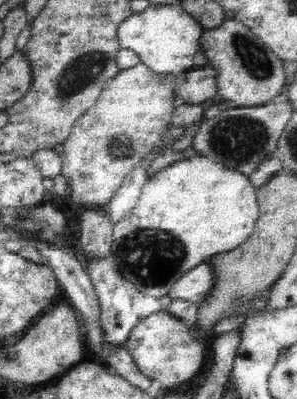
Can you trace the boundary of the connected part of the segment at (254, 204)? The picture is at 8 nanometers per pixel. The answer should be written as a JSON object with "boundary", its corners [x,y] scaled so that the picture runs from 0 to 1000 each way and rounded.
{"boundary":[[[663,388],[542,424],[481,466],[461,516],[380,566],[374,649],[401,684],[478,739],[542,749],[576,717],[653,667],[704,654],[717,637],[785,627],[848,581],[875,526],[862,471],[835,439]]]}

